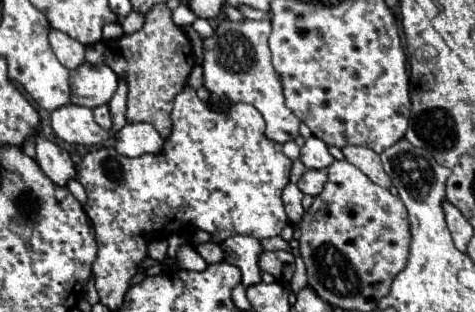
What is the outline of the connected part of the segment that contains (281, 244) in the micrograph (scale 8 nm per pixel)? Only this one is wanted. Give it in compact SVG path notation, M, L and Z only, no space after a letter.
M275 236L272 238L263 239L260 241L263 250L275 251L275 250L285 250L291 252L289 243L283 240L280 236Z

